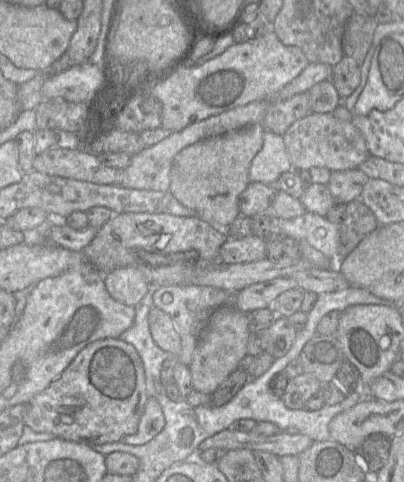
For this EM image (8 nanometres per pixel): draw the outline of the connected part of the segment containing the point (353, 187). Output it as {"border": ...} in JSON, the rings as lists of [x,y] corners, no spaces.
{"border":[[[358,168],[334,171],[330,174],[327,187],[335,204],[347,204],[360,199],[365,184],[370,178]]]}

